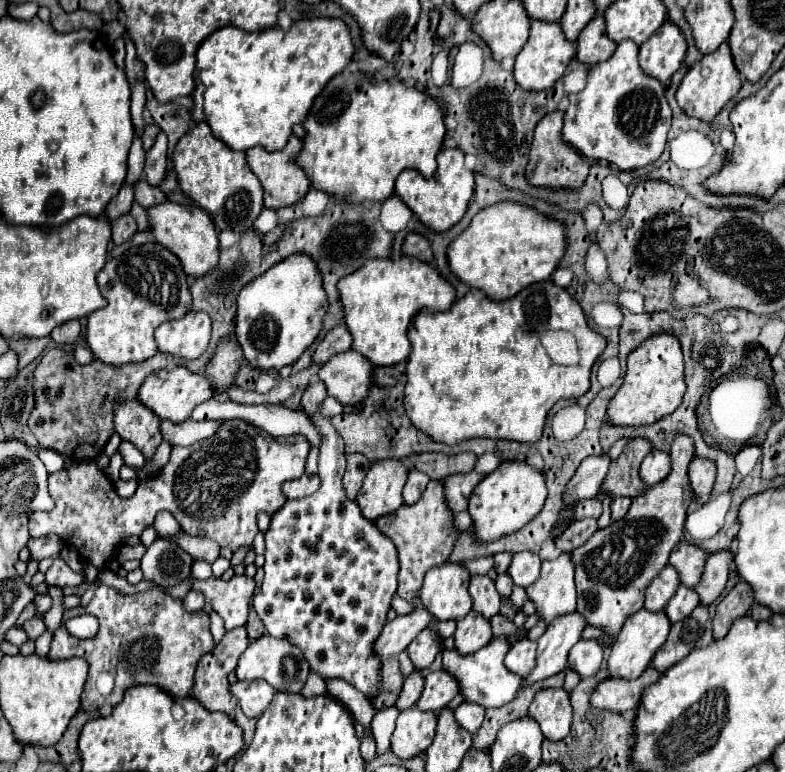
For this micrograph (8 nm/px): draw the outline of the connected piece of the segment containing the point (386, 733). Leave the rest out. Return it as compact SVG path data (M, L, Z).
M396 706L378 710L374 714L374 720L372 720L372 736L376 740L378 754L390 750L390 736L394 732L394 722L396 722L398 714L400 714L400 710Z

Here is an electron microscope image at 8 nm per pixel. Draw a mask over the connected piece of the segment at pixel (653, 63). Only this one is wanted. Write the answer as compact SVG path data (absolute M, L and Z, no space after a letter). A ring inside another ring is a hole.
M666 20L660 26L660 32L640 46L640 66L646 74L656 76L662 84L668 84L672 74L680 68L686 58L686 38L676 24Z

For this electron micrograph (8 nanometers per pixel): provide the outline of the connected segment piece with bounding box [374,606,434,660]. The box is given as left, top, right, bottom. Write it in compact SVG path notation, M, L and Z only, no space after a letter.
M418 606L416 610L412 610L410 614L404 616L396 616L394 620L386 622L382 634L378 636L376 644L374 644L374 652L386 660L390 656L400 654L402 650L408 648L408 644L426 628L430 628L434 624L432 616L428 616L428 610L424 610L422 606Z

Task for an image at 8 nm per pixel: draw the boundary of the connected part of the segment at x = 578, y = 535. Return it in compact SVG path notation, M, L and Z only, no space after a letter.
M584 518L584 520L576 520L572 522L558 538L554 538L556 548L560 548L562 552L572 552L576 550L580 544L586 544L588 538L596 532L596 520L594 518Z

